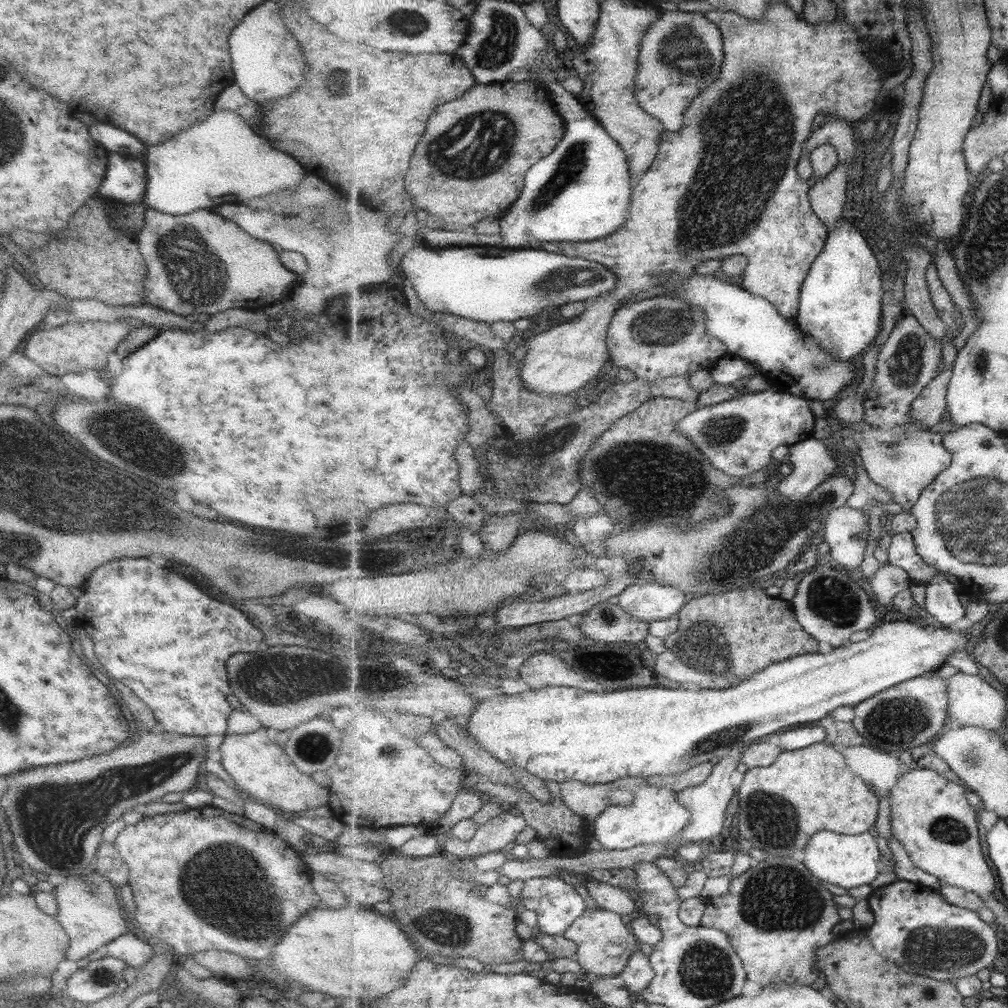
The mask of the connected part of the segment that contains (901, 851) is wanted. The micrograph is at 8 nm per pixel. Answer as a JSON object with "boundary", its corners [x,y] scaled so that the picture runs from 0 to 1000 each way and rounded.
{"boundary":[[[887,827],[881,833],[885,844],[886,864],[891,873],[900,873],[905,876],[913,876],[932,883],[937,877],[935,873],[928,868],[918,865],[917,862],[912,861],[906,854],[903,847],[900,845],[898,838]]]}

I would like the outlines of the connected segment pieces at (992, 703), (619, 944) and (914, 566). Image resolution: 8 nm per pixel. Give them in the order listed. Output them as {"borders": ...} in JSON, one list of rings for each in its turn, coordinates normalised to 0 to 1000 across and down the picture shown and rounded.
{"borders":[[[[951,666],[942,672],[941,697],[940,708],[946,720],[965,719],[988,724],[995,720],[995,714],[998,712],[999,694],[997,690],[971,670]]],[[[590,900],[582,902],[563,922],[560,930],[573,937],[572,951],[580,964],[588,964],[603,971],[612,969],[620,962],[624,951],[636,937],[618,915],[617,907]]],[[[895,528],[886,532],[883,542],[882,559],[896,563],[902,568],[903,575],[909,575],[911,579],[921,580],[934,564],[923,561],[914,554],[910,546],[909,536],[903,528]]]]}

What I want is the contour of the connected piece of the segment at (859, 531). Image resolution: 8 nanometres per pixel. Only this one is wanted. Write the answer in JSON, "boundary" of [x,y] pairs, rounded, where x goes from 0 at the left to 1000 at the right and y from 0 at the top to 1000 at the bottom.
{"boundary":[[[841,503],[825,506],[825,510],[817,520],[816,531],[817,537],[823,540],[822,553],[826,559],[832,559],[843,565],[852,563],[862,544],[860,536],[864,534],[864,522],[862,522],[859,506],[843,506]]]}

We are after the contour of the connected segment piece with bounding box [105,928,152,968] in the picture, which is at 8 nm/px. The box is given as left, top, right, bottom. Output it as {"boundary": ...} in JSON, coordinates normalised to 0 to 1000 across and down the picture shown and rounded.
{"boundary":[[[132,921],[126,926],[115,929],[109,936],[104,937],[104,940],[108,948],[119,950],[133,960],[144,956],[151,945],[148,936],[135,930]]]}

